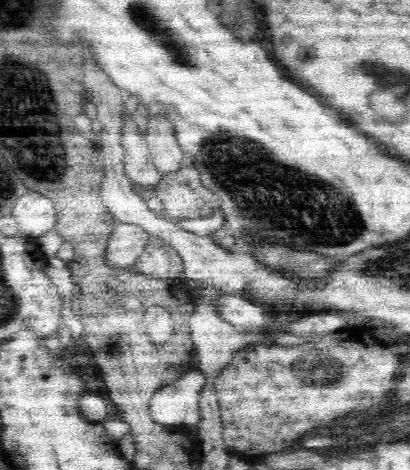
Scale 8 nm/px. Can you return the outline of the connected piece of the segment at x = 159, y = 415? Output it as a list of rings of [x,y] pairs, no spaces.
[[[192,369],[171,385],[163,386],[150,400],[152,419],[163,425],[196,425],[200,418],[198,396],[204,388],[204,373]]]

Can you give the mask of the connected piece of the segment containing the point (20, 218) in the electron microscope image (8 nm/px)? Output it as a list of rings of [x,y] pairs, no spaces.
[[[34,191],[23,194],[14,203],[11,215],[16,219],[21,233],[30,238],[37,238],[46,234],[49,230],[56,230],[56,209],[52,199]]]

